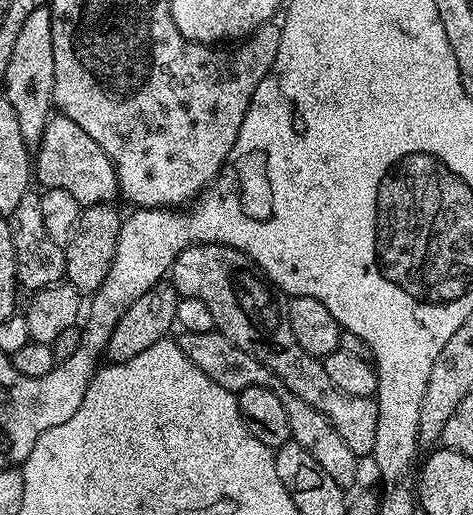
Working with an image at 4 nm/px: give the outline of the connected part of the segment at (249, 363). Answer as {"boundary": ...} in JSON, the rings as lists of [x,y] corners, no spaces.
{"boundary":[[[217,330],[208,333],[183,331],[177,341],[188,362],[192,362],[192,366],[200,366],[200,370],[204,370],[204,374],[208,374],[208,378],[212,378],[216,386],[224,386],[224,390],[235,394],[248,390],[248,386],[264,386],[264,390],[272,390],[272,394],[280,398],[288,414],[290,439],[304,446],[304,450],[308,450],[308,454],[316,458],[317,464],[332,477],[336,486],[350,490],[357,482],[360,458],[348,447],[348,442],[340,438],[336,426],[332,426],[332,422],[328,422],[328,418],[324,418],[324,414],[320,414],[316,406],[308,406],[304,398],[296,398],[296,394],[292,394],[292,390],[288,390],[288,386],[284,386],[284,382],[280,382],[280,378],[276,378],[276,374],[272,374],[272,370],[268,370],[268,366],[264,366],[255,353],[240,350],[236,342],[232,342],[223,332]]]}

